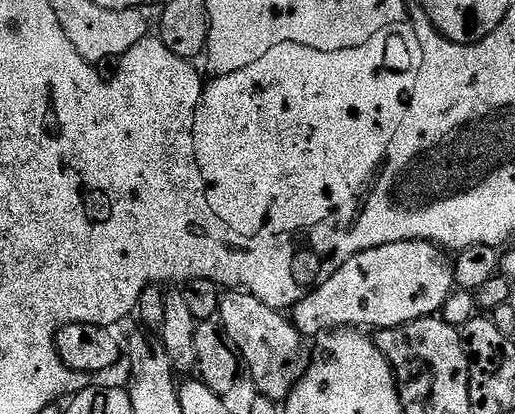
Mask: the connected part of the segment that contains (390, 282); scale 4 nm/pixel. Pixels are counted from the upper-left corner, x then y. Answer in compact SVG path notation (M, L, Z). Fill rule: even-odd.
M402 241L366 249L353 255L349 263L298 301L289 316L297 331L307 339L348 327L382 331L420 321L422 317L434 317L456 288L455 266L446 255L440 246L430 241Z

